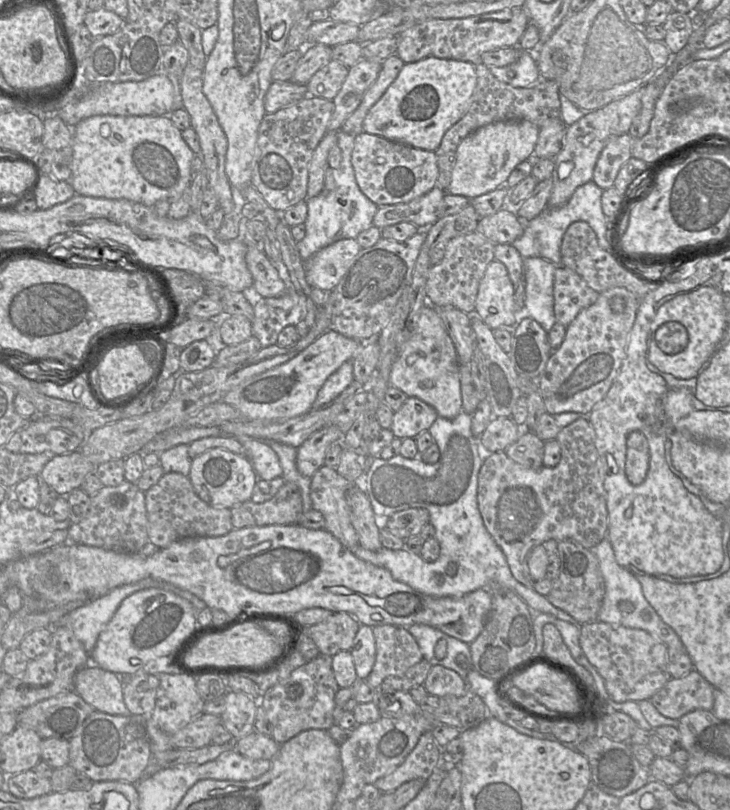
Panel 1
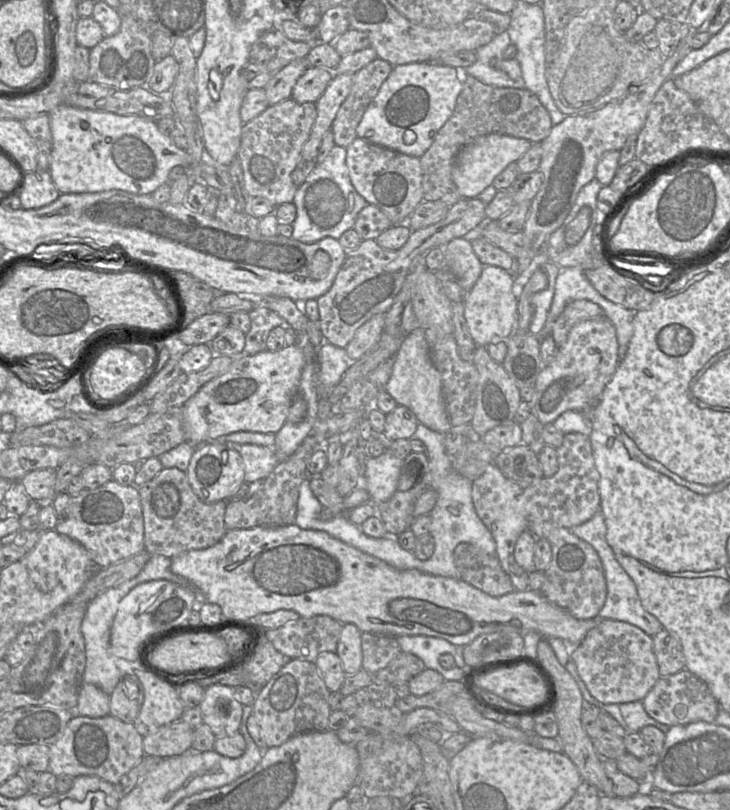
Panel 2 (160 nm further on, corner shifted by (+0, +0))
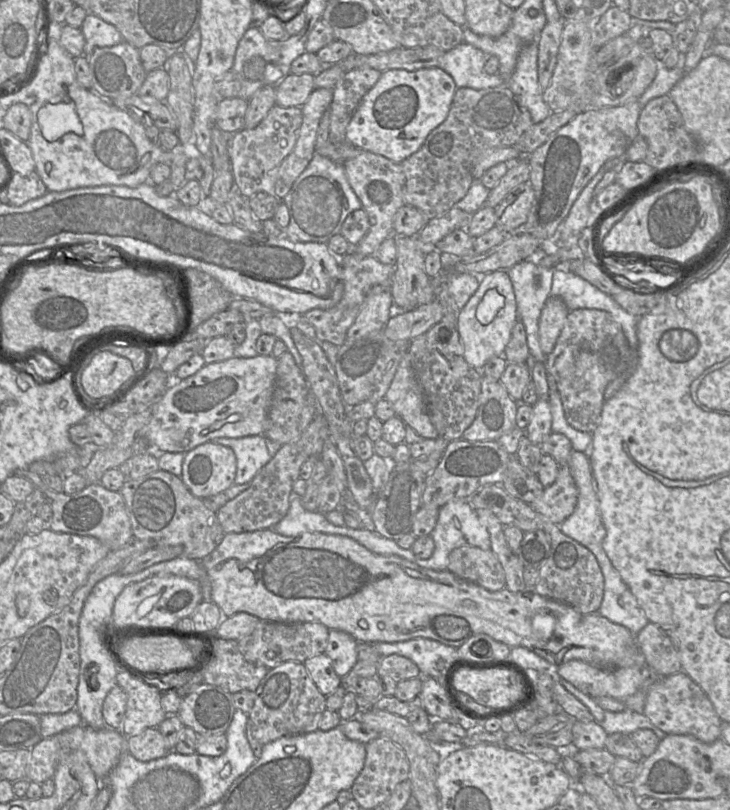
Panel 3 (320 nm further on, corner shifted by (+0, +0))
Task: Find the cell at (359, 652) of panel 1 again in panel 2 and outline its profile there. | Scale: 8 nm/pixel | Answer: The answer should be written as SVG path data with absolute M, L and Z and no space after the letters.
M344 624L336 654L342 661L343 670L347 675L356 674L362 669L362 632L354 624Z

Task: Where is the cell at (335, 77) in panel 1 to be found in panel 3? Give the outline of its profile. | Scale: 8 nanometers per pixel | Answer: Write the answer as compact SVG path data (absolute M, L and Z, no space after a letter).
M288 74L276 84L276 105L281 107L302 107L315 90L314 75Z

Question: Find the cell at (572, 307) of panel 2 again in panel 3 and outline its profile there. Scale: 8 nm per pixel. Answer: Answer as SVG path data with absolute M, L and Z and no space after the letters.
M577 309L569 311L565 324L545 367L556 382L566 421L574 429L593 433L600 424L604 392L617 377L629 378L637 368L638 345L632 348L621 328L607 311Z

